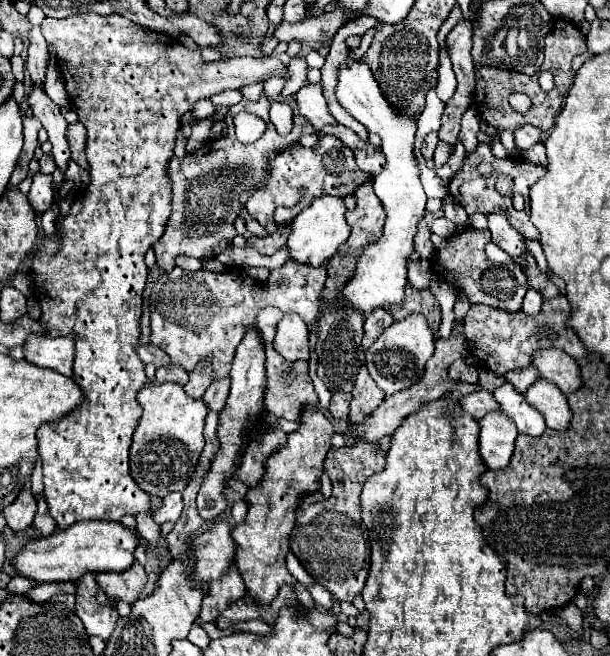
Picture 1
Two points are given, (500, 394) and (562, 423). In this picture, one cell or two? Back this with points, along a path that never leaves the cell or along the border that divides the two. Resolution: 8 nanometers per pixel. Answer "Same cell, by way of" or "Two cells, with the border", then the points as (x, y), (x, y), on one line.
Two cells, with the border (524, 393), (529, 404), (532, 404), (543, 414), (548, 427)

